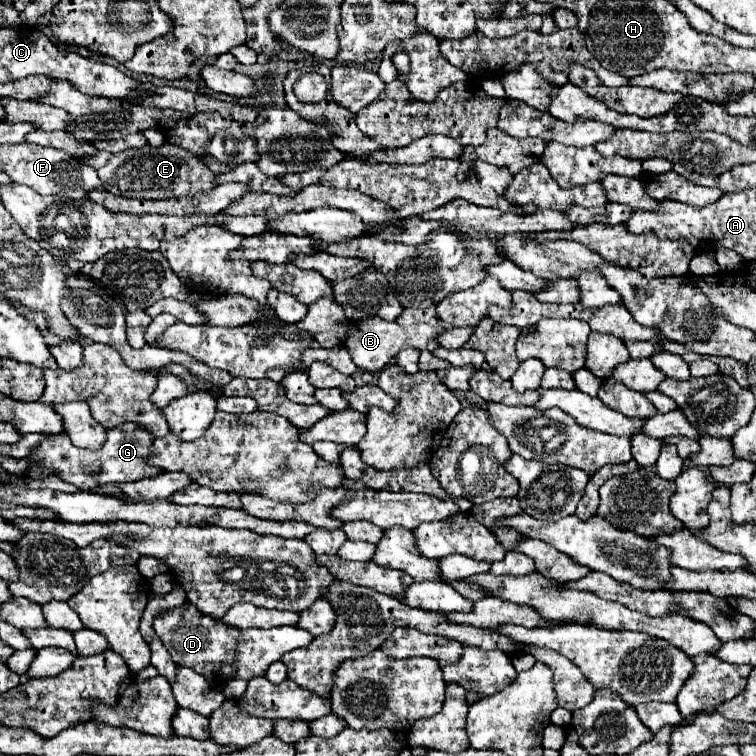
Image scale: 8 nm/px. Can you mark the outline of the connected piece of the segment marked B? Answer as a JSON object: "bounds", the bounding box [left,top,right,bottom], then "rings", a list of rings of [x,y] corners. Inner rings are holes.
{"bounds":[346,317,444,373],"rings":[[[370,317],[370,319],[364,319],[364,321],[358,321],[358,323],[352,323],[348,327],[348,337],[346,337],[346,351],[350,353],[352,361],[364,369],[364,371],[370,371],[370,373],[378,373],[382,371],[396,355],[398,351],[406,349],[406,347],[414,347],[414,349],[428,349],[428,351],[434,351],[438,347],[438,341],[436,337],[444,331],[444,325],[424,325],[424,323],[416,323],[416,325],[408,325],[408,327],[402,327],[398,325],[396,321],[384,321],[380,317]]]}

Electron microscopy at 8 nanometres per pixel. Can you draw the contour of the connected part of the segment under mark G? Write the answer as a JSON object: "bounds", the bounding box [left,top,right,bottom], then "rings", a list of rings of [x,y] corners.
{"bounds":[34,423,162,491],"rings":[[[122,423],[118,427],[112,427],[106,431],[106,443],[96,449],[78,449],[72,445],[70,437],[66,433],[50,435],[44,439],[34,451],[34,461],[44,463],[44,467],[52,467],[52,471],[60,471],[60,479],[66,483],[76,485],[82,491],[96,489],[98,485],[106,483],[132,483],[146,477],[156,477],[162,473],[160,467],[150,465],[150,449],[152,449],[154,437],[138,423]]]}

